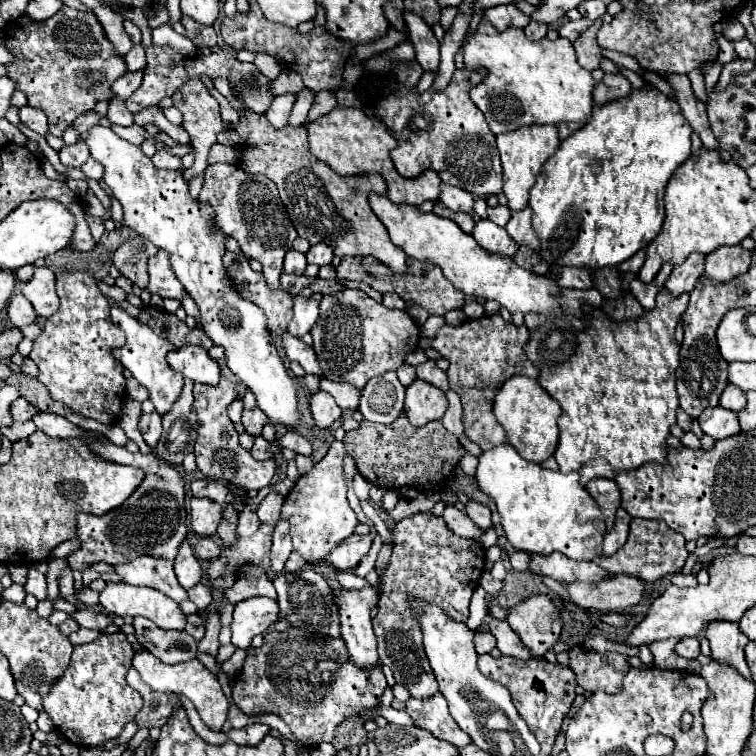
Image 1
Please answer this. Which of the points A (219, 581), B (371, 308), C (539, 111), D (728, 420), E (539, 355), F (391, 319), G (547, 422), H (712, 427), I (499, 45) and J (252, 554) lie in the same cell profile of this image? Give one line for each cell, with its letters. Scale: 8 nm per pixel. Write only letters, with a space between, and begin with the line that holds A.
A J
B F
C I
D H
E
G

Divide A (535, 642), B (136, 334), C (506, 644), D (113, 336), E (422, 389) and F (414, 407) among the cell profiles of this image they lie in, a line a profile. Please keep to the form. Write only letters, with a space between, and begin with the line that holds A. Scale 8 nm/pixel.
A
B
C
D
E F

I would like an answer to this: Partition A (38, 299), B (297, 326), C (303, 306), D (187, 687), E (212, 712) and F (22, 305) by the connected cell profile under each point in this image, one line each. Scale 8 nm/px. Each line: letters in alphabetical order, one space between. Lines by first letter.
A
B C
D E
F

